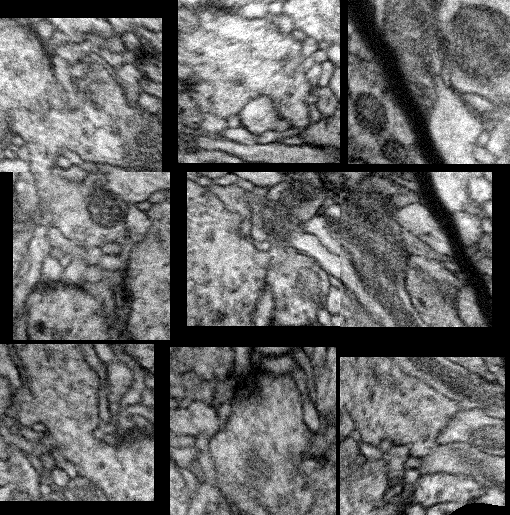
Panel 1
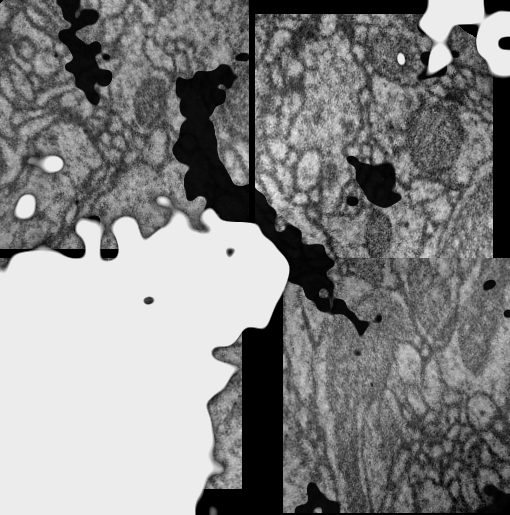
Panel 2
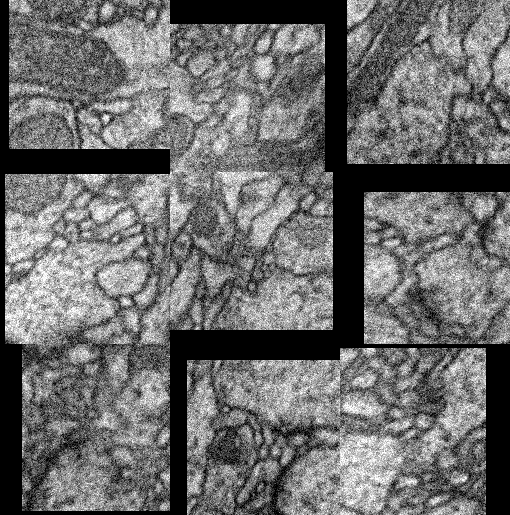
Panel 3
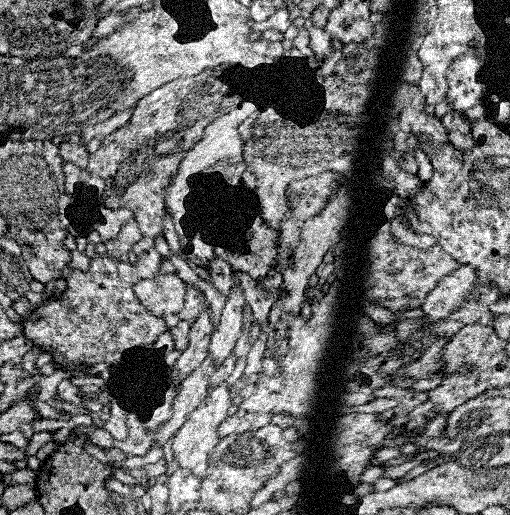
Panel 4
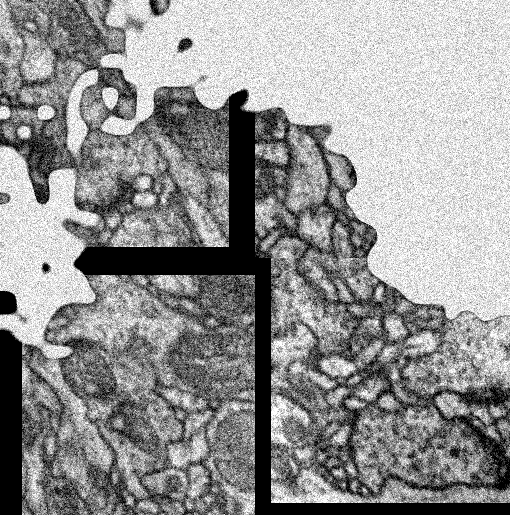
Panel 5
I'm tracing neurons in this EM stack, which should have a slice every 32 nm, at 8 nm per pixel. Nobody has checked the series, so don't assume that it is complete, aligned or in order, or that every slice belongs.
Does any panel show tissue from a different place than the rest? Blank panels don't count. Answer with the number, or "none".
none

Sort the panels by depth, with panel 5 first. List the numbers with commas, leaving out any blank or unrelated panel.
5, 4, 3, 1, 2

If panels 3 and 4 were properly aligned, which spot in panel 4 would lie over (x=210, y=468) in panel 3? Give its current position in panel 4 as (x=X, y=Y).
(x=209, y=474)

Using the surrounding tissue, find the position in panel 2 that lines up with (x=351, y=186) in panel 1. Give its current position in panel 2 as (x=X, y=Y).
(x=381, y=289)

